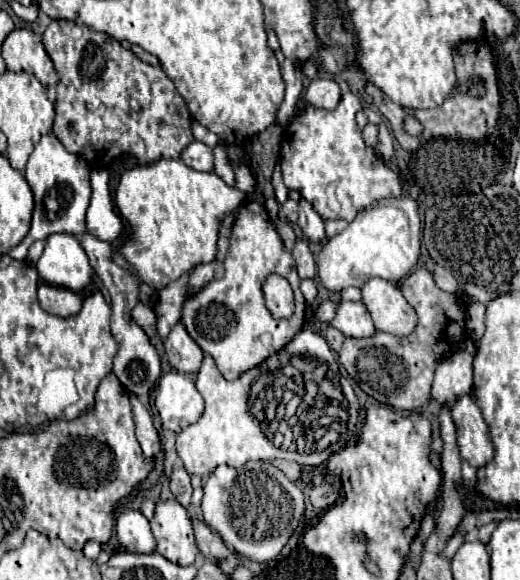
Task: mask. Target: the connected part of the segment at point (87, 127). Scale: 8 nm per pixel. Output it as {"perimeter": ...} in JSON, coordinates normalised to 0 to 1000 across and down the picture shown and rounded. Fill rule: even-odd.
{"perimeter":[[[100,36],[81,60],[81,71],[115,133],[104,150],[104,229],[131,264],[154,264],[173,291],[200,291],[227,267],[258,267],[269,284],[292,284],[308,274],[342,274],[346,260],[373,243],[362,184],[308,116],[269,105],[254,88],[231,81],[219,64],[131,36]]]}

